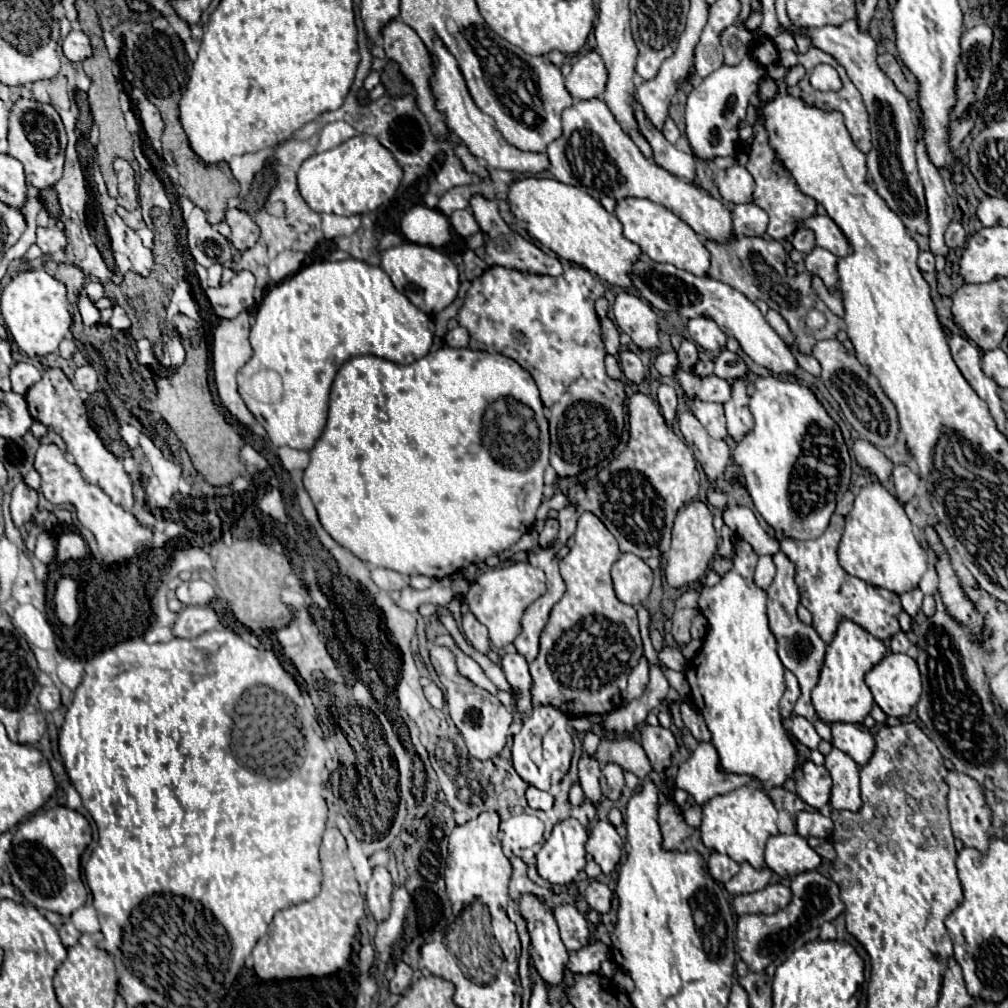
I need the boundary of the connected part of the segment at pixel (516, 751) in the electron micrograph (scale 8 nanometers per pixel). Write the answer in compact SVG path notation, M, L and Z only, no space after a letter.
M537 706L533 716L523 720L523 728L513 738L511 758L517 774L531 786L539 790L549 790L551 784L561 782L569 770L573 754L573 740L567 730L567 716L553 706Z

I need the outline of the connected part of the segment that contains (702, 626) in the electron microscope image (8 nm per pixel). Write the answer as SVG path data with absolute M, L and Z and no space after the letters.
M699 612L693 618L693 624L691 624L691 636L693 638L701 638L705 632L707 632L707 622L705 622L705 616Z

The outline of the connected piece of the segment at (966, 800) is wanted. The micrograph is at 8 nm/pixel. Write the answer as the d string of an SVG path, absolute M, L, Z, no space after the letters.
M949 770L945 776L945 782L949 786L949 818L951 818L951 830L953 836L959 838L963 842L963 846L967 848L977 848L983 854L989 852L989 836L991 836L991 820L993 820L993 810L989 808L989 804L985 802L983 790L979 786L979 782L967 774L961 774L957 770Z

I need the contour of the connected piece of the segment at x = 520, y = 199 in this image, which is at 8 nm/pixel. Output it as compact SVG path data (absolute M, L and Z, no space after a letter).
M531 176L509 188L509 204L513 206L515 218L527 224L527 232L557 256L587 268L613 286L631 288L633 262L639 262L643 252L621 234L621 222L599 200L559 180Z

